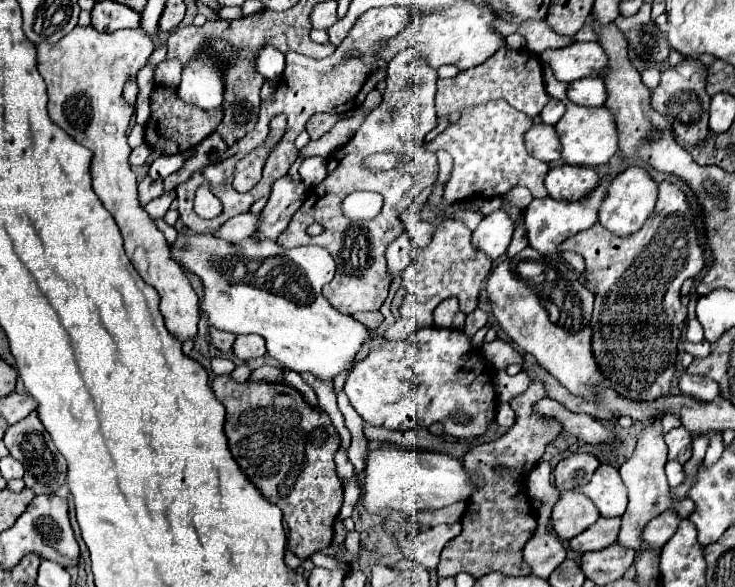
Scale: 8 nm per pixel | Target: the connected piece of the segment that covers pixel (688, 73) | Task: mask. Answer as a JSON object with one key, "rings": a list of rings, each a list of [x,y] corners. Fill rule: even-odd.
{"rings":[[[683,59],[679,65],[663,71],[659,85],[651,91],[651,107],[661,113],[671,123],[675,135],[691,147],[709,137],[709,101],[711,97],[705,91],[705,65],[691,59]]]}

